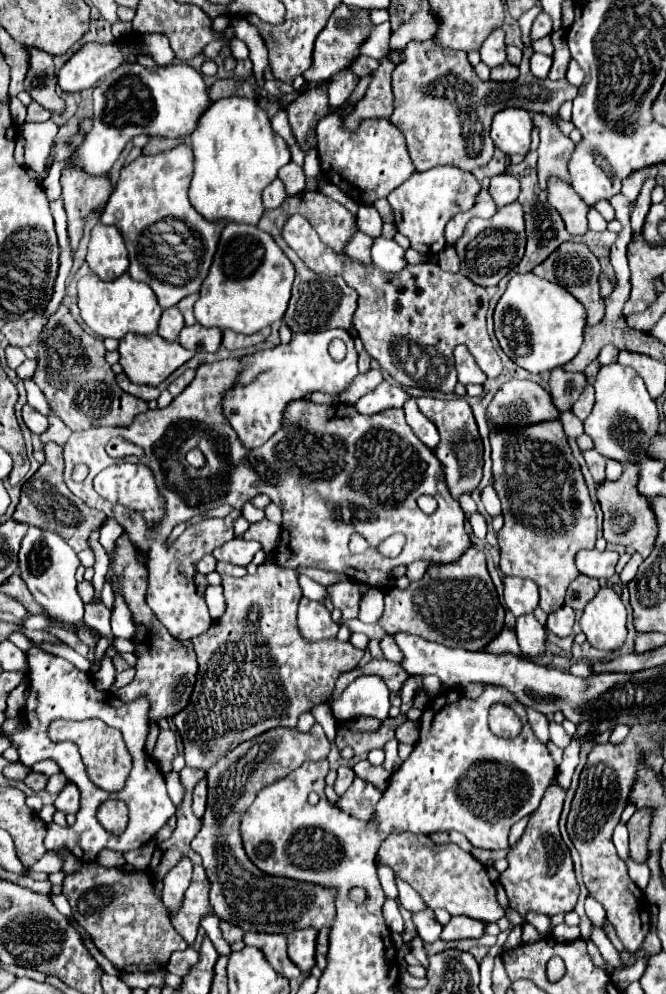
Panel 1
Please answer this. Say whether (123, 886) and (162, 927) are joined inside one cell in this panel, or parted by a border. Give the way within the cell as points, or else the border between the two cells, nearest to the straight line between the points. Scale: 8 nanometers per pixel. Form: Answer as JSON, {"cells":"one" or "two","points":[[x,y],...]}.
{"cells":"one","points":[[149,901]]}

